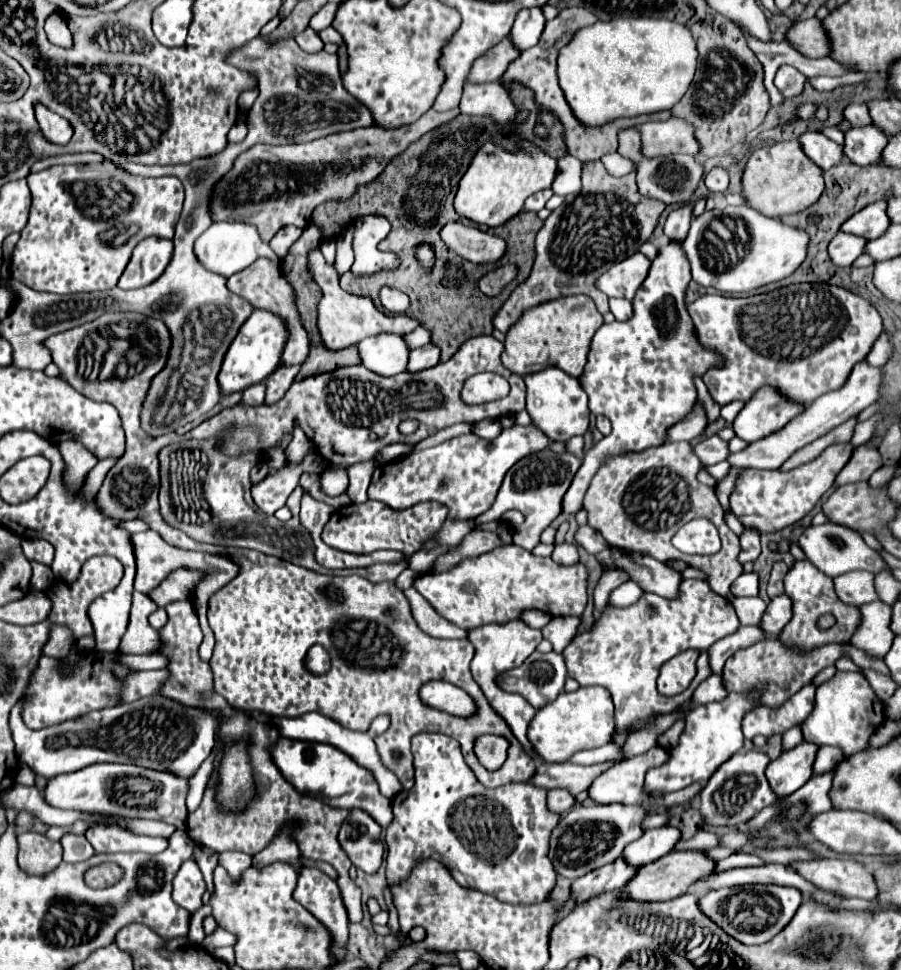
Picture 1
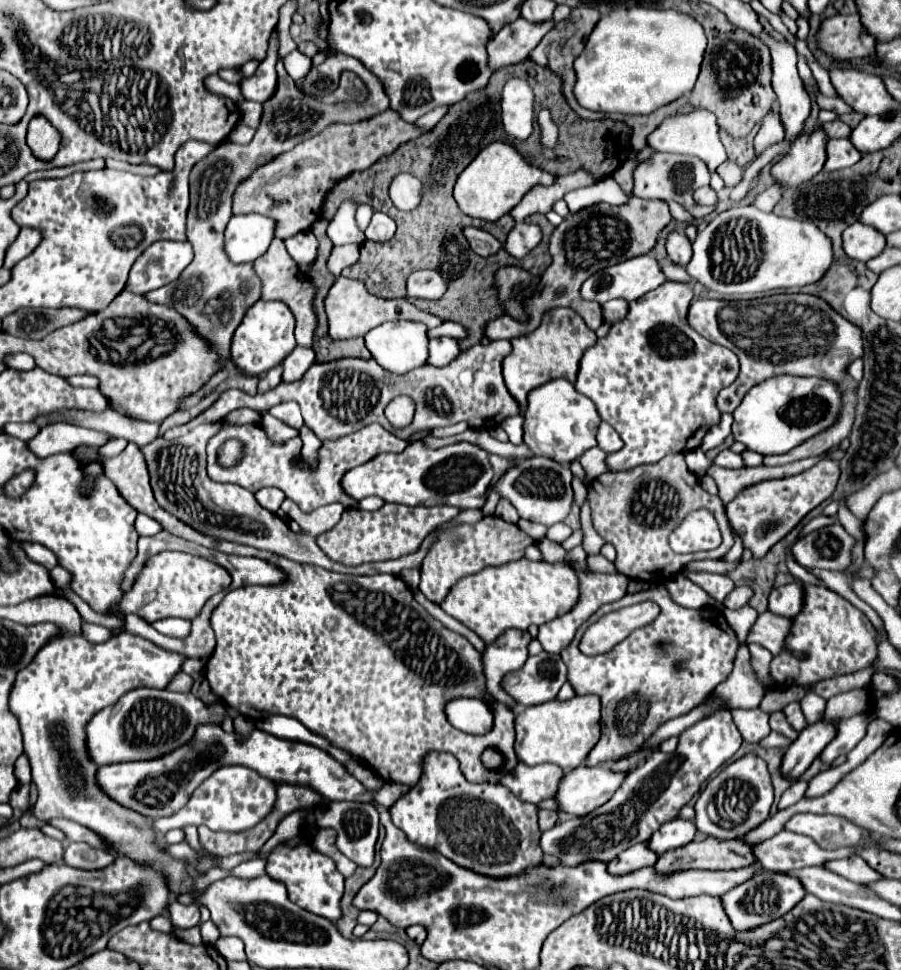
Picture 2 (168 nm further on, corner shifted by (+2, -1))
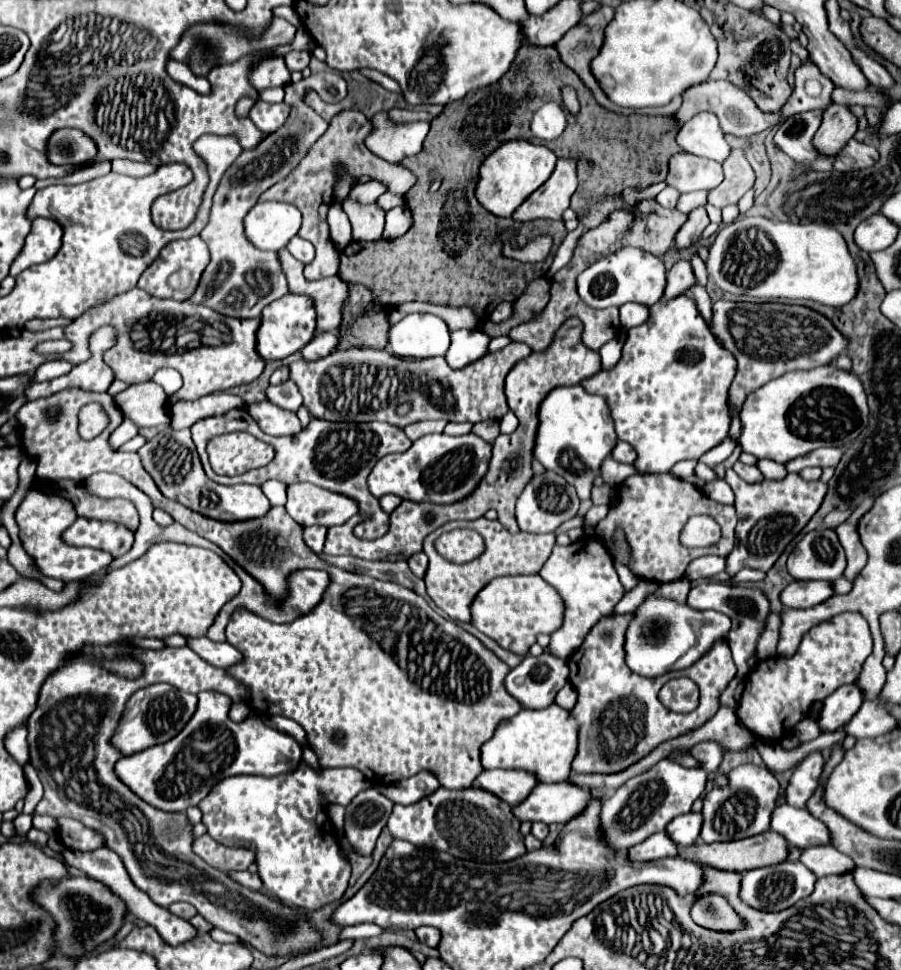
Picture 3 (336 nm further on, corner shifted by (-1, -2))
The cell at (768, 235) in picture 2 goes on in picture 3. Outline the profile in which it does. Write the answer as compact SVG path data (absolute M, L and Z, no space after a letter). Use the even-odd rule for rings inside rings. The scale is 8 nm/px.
M739 217L717 233L707 259L709 277L735 295L761 299L811 299L827 307L845 307L859 291L857 265L843 235L827 225L779 223L767 217Z

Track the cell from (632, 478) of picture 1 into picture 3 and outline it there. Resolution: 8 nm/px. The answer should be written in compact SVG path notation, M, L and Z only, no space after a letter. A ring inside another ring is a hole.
M655 473L655 475L633 475L627 481L623 481L617 493L617 505L611 505L609 515L595 527L595 533L601 535L603 539L611 539L615 527L623 527L627 535L627 543L631 545L631 553L633 553L633 561L629 569L637 573L637 577L643 577L647 581L667 583L683 577L685 567L695 557L701 555L727 557L735 547L735 523L737 523L737 515L733 505L721 505L709 499L697 487L671 477L671 473L663 473L663 475ZM697 513L709 515L719 523L721 527L719 543L711 547L699 547L699 549L683 547L679 543L683 525L687 523L689 517Z

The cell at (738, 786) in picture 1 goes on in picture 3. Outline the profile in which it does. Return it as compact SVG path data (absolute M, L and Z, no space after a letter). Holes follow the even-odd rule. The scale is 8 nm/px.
M751 763L739 765L729 773L729 787L709 791L705 795L703 805L703 829L701 829L701 841L703 843L719 843L719 841L737 841L747 839L759 833L765 833L769 829L769 819L775 809L775 799L779 795L779 783L777 779L765 769L755 767Z

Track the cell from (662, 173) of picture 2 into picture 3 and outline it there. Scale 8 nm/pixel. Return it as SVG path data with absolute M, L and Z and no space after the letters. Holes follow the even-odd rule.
M677 153L669 161L667 183L679 193L691 193L699 189L713 189L723 181L721 163L695 157L689 153Z

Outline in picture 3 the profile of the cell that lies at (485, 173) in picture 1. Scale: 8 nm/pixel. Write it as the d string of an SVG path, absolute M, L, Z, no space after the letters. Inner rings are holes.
M523 139L507 141L483 161L475 195L479 203L493 215L511 217L515 209L551 177L555 163L557 163L555 153L545 145L533 145Z

